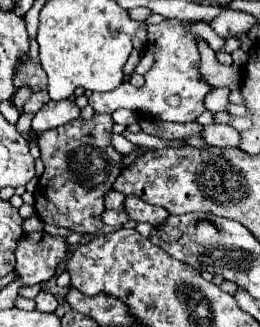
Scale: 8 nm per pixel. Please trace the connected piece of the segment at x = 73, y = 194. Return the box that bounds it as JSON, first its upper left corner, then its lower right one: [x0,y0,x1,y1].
[35,114,121,234]

